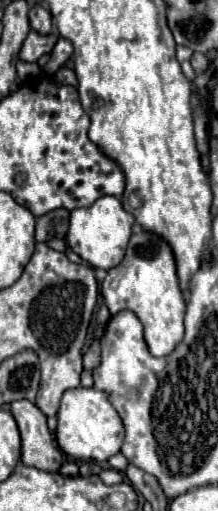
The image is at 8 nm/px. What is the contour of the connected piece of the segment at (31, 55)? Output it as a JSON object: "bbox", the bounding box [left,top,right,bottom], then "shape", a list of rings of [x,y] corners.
{"bbox":[20,32,56,62],"shape":[[[30,32],[28,38],[24,40],[22,44],[22,50],[20,50],[20,60],[22,62],[36,62],[40,56],[44,54],[50,54],[54,44],[56,44],[56,36],[50,34],[50,36],[38,36],[38,32]]]}

